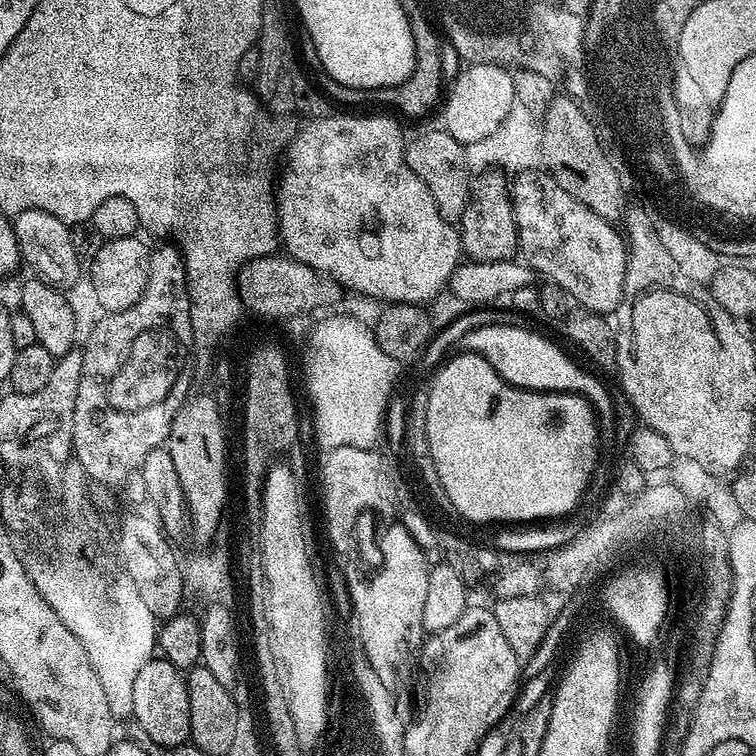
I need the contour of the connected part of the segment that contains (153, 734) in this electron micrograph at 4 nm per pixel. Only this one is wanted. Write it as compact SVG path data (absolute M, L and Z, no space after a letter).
M163 658L150 659L134 681L131 719L151 743L173 748L190 740L190 698L186 698L185 673Z

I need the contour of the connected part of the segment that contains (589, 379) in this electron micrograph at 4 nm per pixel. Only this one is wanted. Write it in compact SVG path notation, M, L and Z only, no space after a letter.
M490 325L482 329L474 329L466 334L458 343L465 352L476 352L494 366L494 370L507 384L515 384L517 388L526 388L538 392L570 392L584 397L596 413L596 419L601 429L611 429L612 426L612 396L607 392L590 373L584 368L579 368L558 345L536 332L531 332L528 326L516 327L514 325Z

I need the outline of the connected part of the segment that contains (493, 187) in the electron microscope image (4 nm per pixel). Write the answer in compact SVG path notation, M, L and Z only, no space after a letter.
M488 170L485 176L477 175L468 209L458 221L460 246L469 261L498 262L517 255L516 219L512 209L509 177L499 170Z

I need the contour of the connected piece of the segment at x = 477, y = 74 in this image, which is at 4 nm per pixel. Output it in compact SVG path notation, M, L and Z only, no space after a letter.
M469 63L465 68L465 72L453 84L451 81L447 89L446 99L442 104L442 128L459 144L471 146L498 130L502 121L507 118L507 112L510 111L515 96L515 86L512 82L513 73L507 67L500 67L494 63Z

